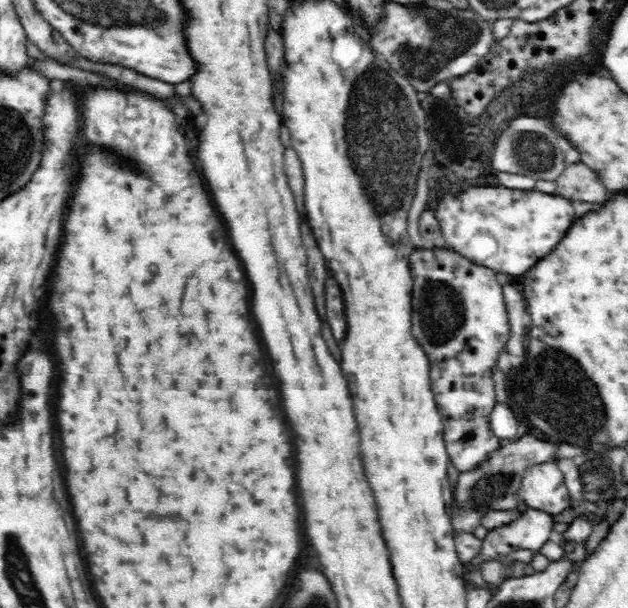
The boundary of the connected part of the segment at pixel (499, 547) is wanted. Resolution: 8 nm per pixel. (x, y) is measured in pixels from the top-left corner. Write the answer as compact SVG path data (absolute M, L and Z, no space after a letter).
M528 508L519 517L489 530L482 539L481 553L471 561L480 566L484 560L508 555L519 548L537 553L548 540L557 538L556 523L553 514Z

